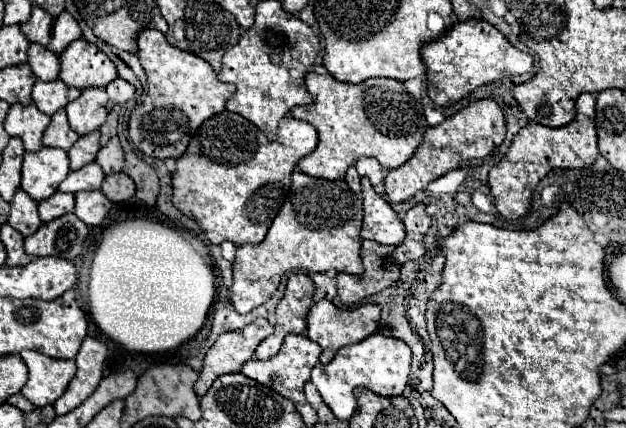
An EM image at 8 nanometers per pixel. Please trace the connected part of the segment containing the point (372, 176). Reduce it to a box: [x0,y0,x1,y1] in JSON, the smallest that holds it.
[355,158,385,186]

